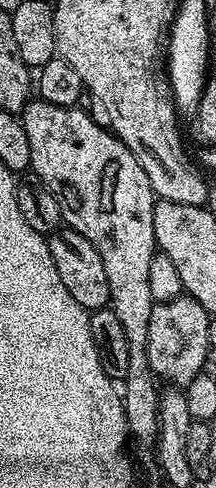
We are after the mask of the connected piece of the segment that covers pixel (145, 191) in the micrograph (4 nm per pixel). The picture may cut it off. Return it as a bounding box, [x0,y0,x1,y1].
[19,100,161,447]

